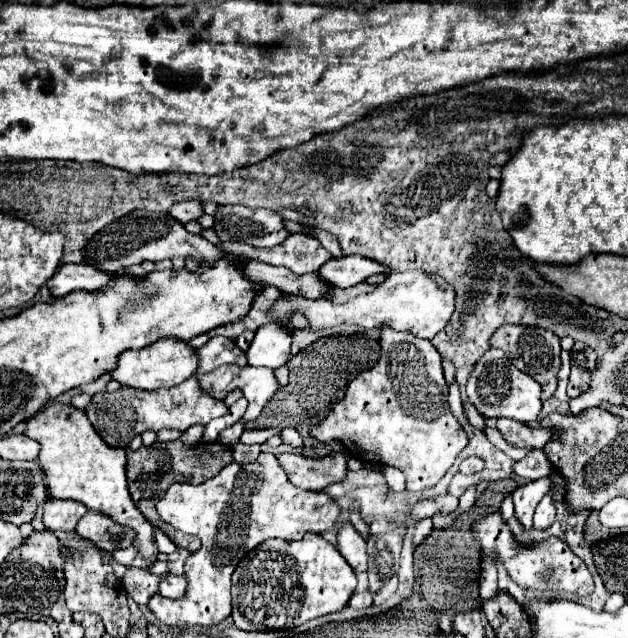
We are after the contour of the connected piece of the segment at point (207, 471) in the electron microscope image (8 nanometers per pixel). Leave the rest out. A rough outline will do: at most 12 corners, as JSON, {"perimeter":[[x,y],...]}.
{"perimeter":[[181,440],[127,450],[141,514],[177,548],[201,540],[165,524],[155,504],[175,482],[201,484],[233,460],[219,442]]}

